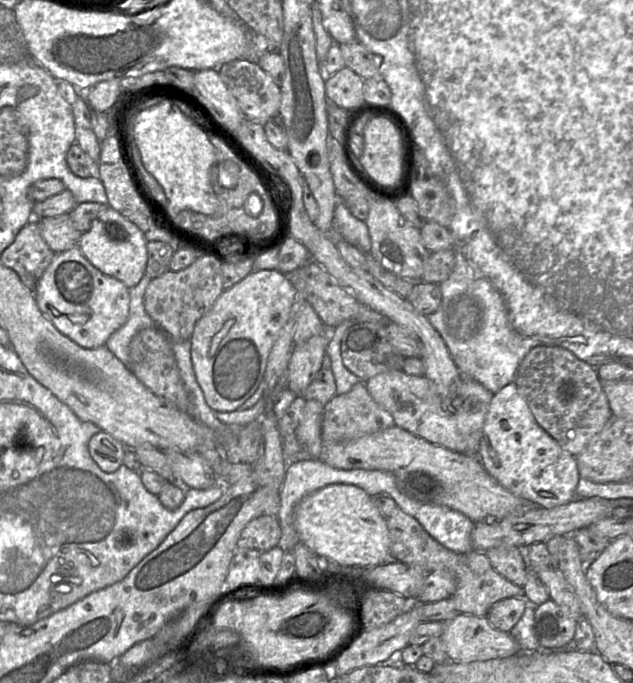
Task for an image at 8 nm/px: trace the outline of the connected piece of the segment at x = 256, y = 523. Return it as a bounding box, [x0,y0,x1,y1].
[237,515,282,551]

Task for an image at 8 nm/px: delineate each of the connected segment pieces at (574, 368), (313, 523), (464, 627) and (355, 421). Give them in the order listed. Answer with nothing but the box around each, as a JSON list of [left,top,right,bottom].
[[515,345,613,457],[294,484,392,568],[441,613,520,663],[322,382,395,444]]

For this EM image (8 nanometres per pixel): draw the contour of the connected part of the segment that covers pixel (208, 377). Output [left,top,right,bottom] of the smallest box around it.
[191,270,296,412]

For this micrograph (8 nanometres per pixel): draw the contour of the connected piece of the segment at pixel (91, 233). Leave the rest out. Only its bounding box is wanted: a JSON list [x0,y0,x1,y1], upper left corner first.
[78,207,148,289]

